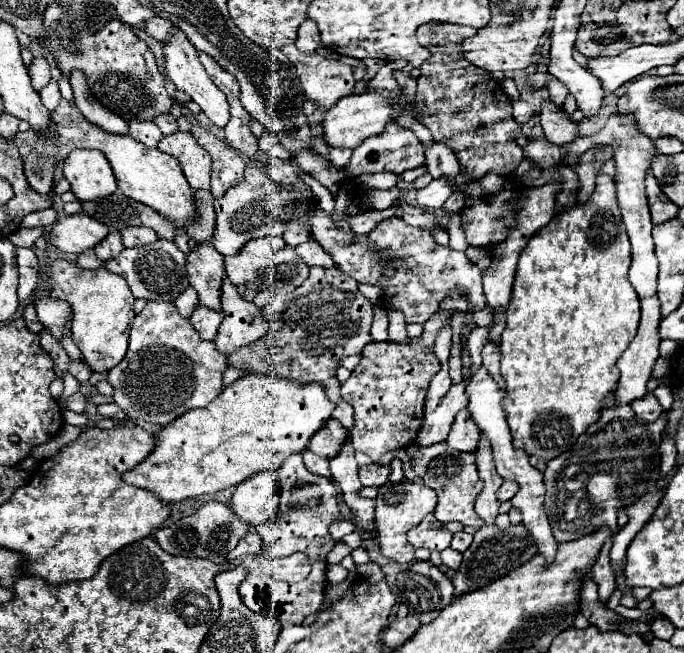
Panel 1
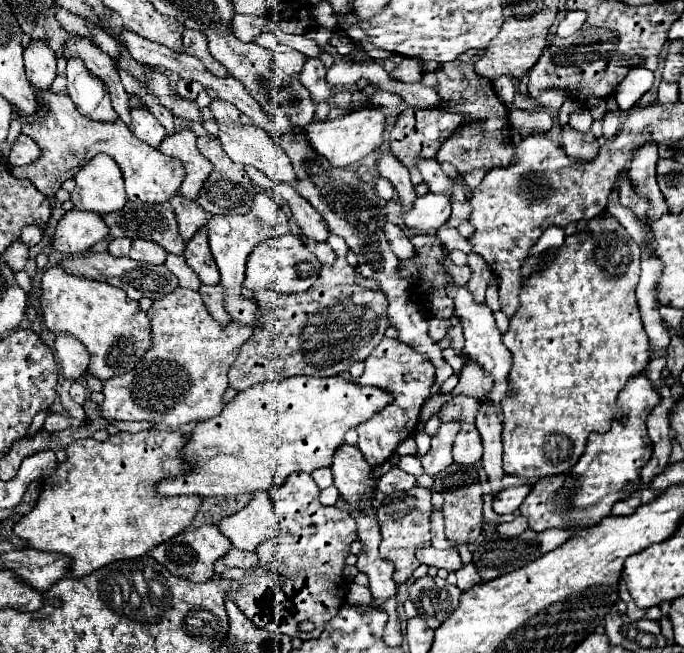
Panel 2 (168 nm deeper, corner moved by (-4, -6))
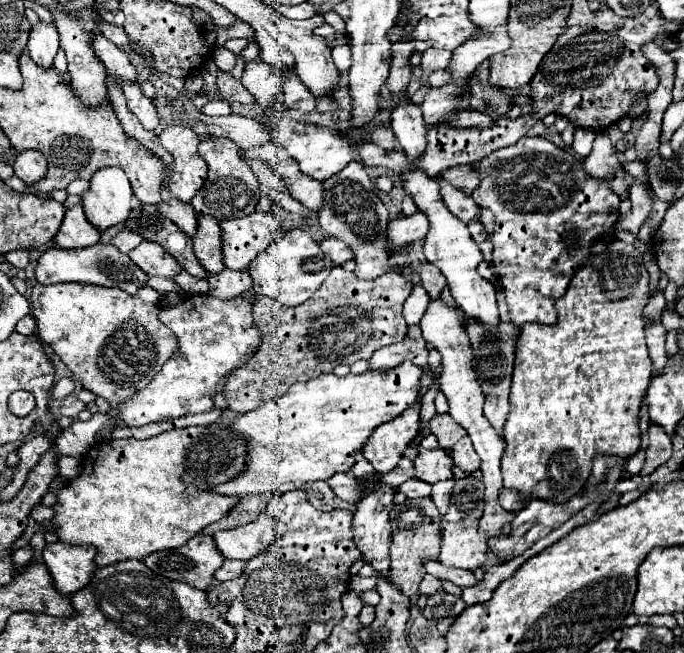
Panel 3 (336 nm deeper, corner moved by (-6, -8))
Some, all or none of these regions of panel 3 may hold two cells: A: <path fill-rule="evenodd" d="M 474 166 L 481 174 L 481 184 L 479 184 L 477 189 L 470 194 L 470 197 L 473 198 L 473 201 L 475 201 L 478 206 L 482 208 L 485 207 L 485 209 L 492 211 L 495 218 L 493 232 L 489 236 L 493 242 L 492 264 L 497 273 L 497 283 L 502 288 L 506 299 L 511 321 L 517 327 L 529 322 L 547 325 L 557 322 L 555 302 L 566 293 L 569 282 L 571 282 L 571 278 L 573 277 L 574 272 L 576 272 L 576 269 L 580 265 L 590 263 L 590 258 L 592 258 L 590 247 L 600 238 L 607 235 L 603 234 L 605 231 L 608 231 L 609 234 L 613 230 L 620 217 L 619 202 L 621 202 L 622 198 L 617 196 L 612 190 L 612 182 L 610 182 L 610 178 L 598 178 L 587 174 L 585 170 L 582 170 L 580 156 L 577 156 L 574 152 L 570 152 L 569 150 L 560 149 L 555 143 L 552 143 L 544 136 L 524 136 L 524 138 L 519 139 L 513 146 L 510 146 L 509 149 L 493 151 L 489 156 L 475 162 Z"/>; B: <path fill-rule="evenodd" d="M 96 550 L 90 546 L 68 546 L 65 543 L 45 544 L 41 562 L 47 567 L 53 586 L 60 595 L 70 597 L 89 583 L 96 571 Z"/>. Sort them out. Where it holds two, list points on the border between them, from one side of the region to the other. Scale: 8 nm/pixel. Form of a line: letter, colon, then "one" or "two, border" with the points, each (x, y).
A: one
B: one

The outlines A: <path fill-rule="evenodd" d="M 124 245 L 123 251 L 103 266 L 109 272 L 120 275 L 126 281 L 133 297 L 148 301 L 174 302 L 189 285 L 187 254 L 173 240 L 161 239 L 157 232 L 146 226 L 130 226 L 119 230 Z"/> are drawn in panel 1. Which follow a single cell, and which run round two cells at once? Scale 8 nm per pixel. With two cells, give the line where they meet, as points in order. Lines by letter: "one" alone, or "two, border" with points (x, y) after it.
A: two, border (159, 238), (145, 245), (124, 248)

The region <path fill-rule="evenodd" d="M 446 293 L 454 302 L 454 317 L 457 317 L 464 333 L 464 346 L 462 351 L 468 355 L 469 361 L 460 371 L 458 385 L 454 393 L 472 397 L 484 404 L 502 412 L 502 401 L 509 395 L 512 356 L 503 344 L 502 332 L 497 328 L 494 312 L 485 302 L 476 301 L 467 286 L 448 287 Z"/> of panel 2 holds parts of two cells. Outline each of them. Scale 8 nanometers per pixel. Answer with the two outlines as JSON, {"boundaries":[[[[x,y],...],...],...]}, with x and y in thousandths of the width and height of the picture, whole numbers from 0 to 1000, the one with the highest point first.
{"boundaries":[[[[683,438],[655,440],[652,449],[664,462],[664,485],[668,485],[673,501],[678,510],[678,530],[675,538],[684,547],[702,559],[708,570],[719,576],[719,597],[709,605],[705,617],[715,619],[725,625],[725,631],[734,631],[734,614],[744,605],[749,545],[747,539],[735,527],[734,508],[727,502],[722,478],[709,462],[696,461]]],[[[687,548],[673,570],[671,585],[664,594],[664,602],[681,605],[703,614],[719,597],[719,576],[708,570],[706,564],[702,564],[702,559],[696,557]]]]}

